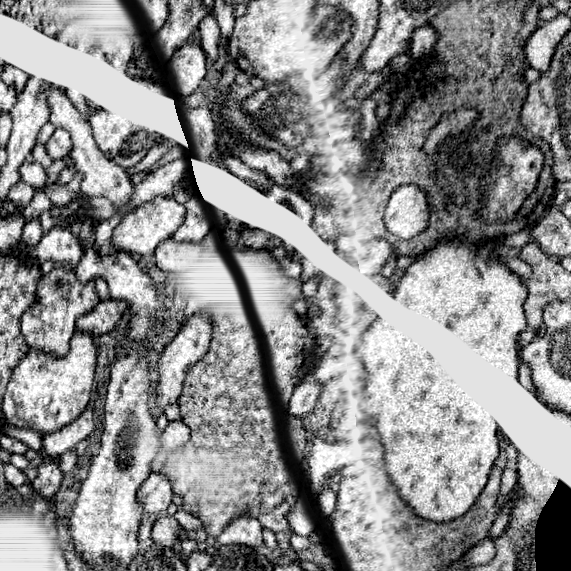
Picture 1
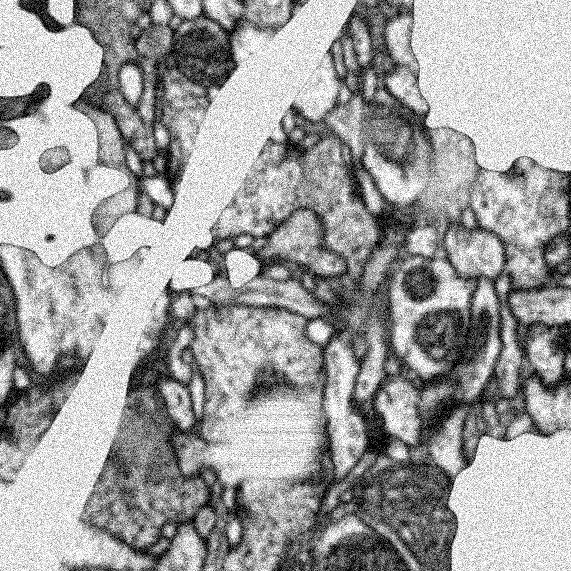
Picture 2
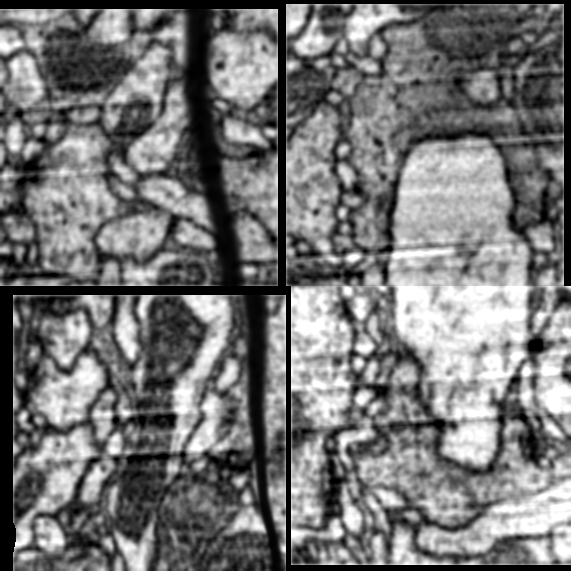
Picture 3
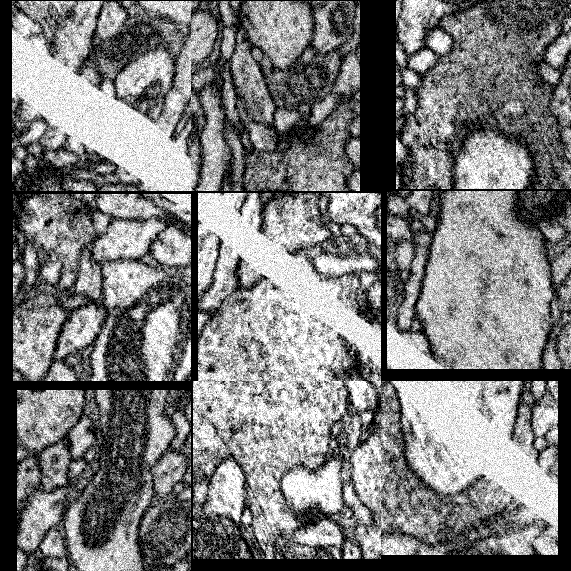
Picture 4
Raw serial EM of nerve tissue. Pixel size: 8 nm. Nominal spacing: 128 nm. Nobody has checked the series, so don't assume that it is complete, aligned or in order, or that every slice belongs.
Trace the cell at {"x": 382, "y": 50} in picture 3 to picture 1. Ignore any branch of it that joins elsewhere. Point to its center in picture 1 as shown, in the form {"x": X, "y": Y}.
{"x": 423, "y": 38}

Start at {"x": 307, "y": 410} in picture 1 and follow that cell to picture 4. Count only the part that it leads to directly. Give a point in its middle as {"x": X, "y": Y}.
{"x": 361, "y": 391}

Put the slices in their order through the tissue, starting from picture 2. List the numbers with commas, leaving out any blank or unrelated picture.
2, 3, 4, 1

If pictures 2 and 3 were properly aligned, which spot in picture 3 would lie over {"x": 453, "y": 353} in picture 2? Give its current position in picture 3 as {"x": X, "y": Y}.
{"x": 171, "y": 346}

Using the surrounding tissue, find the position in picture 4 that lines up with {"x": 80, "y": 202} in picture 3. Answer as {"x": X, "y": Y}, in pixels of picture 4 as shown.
{"x": 66, "y": 219}

